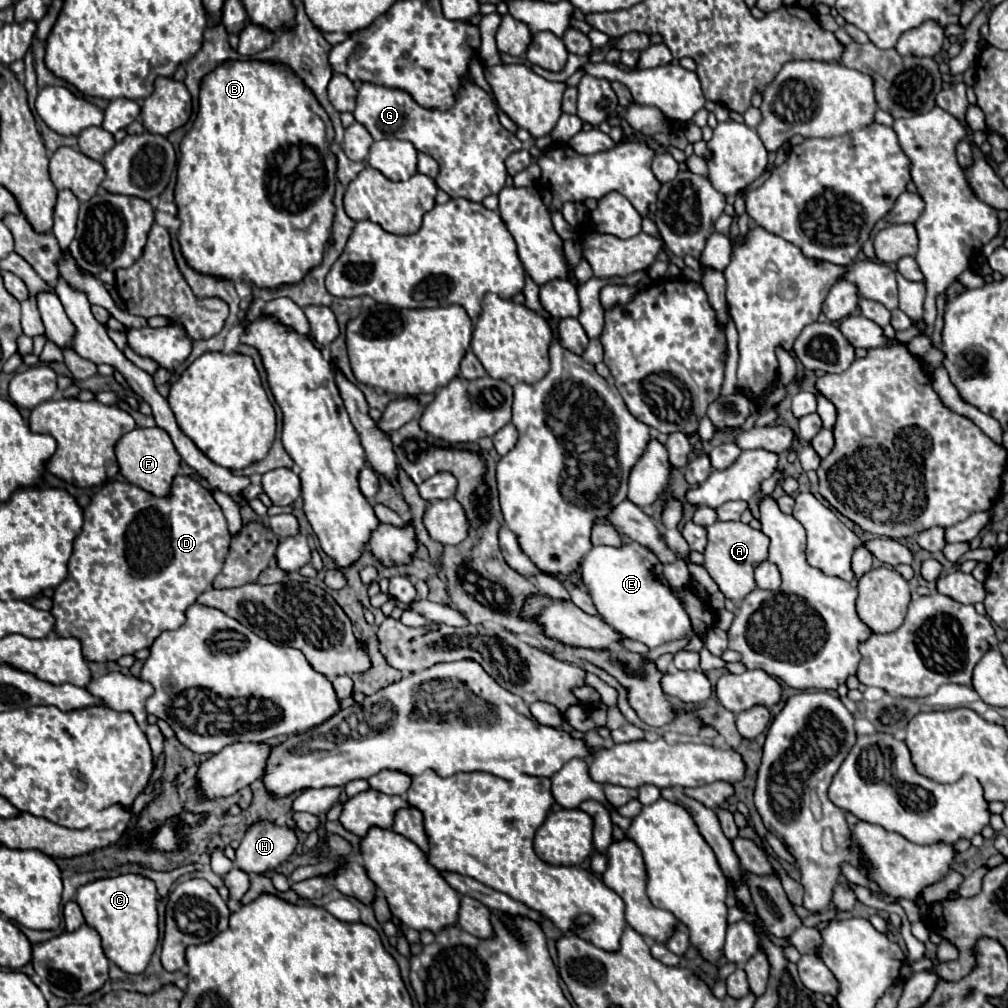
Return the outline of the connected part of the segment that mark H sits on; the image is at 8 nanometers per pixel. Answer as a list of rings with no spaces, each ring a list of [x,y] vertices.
[[[270,820],[254,822],[248,826],[238,850],[236,866],[244,872],[270,872],[288,860],[298,844],[296,830],[278,826]]]

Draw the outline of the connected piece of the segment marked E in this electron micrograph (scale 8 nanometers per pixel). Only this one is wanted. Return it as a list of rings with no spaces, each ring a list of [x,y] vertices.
[[[624,542],[620,548],[592,548],[582,562],[582,582],[600,616],[620,634],[638,640],[648,648],[686,638],[692,630],[690,616],[662,576],[660,560],[638,542]]]

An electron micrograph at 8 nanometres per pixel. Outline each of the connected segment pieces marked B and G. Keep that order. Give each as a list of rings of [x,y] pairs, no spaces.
[[[236,60],[236,62],[224,62],[216,66],[216,70],[206,74],[200,86],[198,116],[194,120],[192,130],[186,134],[186,138],[180,144],[178,180],[174,190],[178,218],[182,222],[178,242],[186,262],[202,274],[208,274],[208,270],[228,270],[226,279],[252,280],[258,288],[276,288],[282,284],[300,282],[300,278],[304,278],[304,274],[310,268],[322,262],[324,246],[332,234],[332,222],[336,212],[332,204],[334,188],[336,188],[336,156],[332,154],[332,142],[334,142],[334,130],[328,124],[328,114],[316,102],[316,98],[312,98],[312,90],[308,90],[308,86],[300,86],[300,78],[296,78],[296,74],[288,70],[288,66],[280,66],[280,62]]]
[[[364,82],[358,88],[354,118],[366,126],[374,140],[408,140],[418,152],[430,154],[440,164],[440,174],[434,180],[436,186],[450,198],[468,198],[472,202],[482,202],[504,188],[508,176],[504,160],[522,148],[522,142],[502,128],[490,96],[472,82],[460,90],[454,108],[448,112],[426,110],[402,90]]]

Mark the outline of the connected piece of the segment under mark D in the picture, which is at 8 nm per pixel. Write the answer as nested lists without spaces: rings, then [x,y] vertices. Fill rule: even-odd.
[[[178,474],[174,478],[168,504],[172,508],[170,516],[166,500],[158,500],[134,484],[112,480],[92,496],[88,508],[84,510],[84,526],[74,540],[74,552],[68,562],[70,568],[74,566],[74,576],[68,574],[66,580],[54,590],[50,614],[56,620],[54,634],[62,638],[76,636],[82,644],[86,662],[118,660],[120,656],[148,648],[160,632],[180,628],[186,620],[186,608],[194,604],[198,594],[208,590],[214,578],[220,574],[222,562],[228,554],[230,532],[226,518],[212,494],[190,476]],[[146,622],[152,628],[142,634],[142,624]]]

